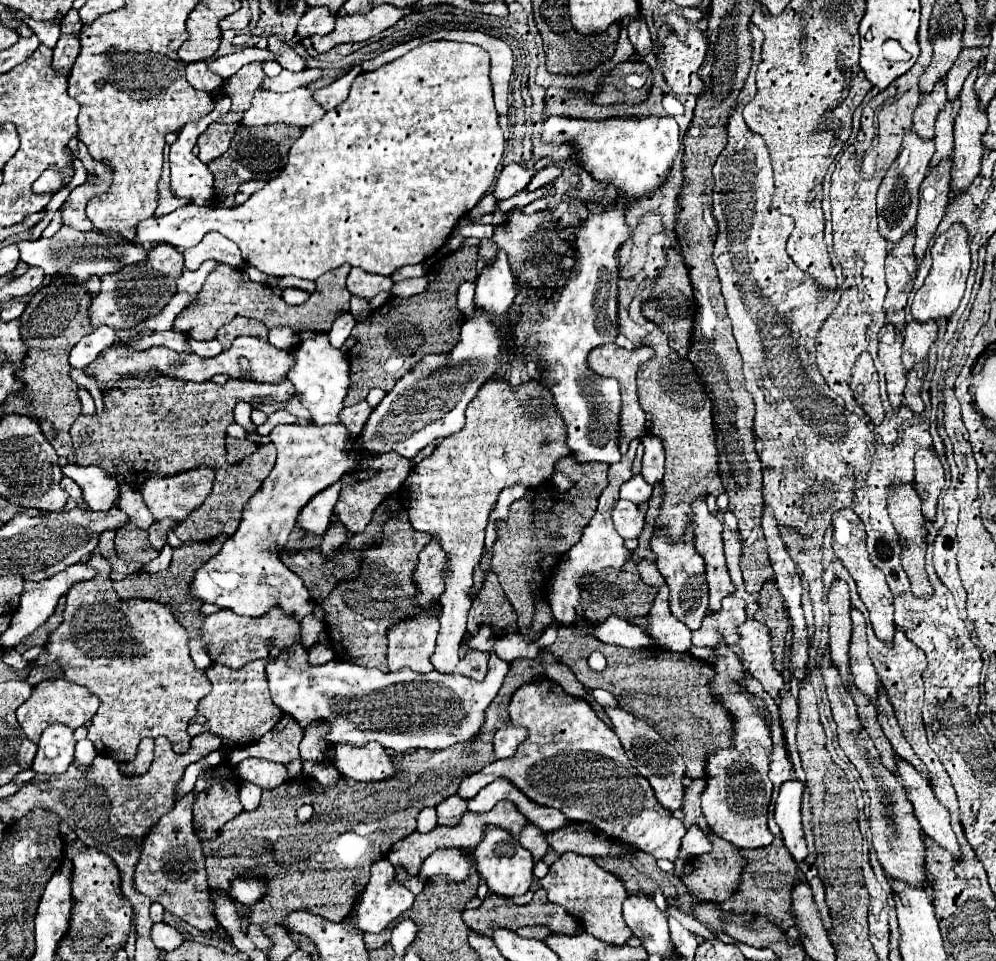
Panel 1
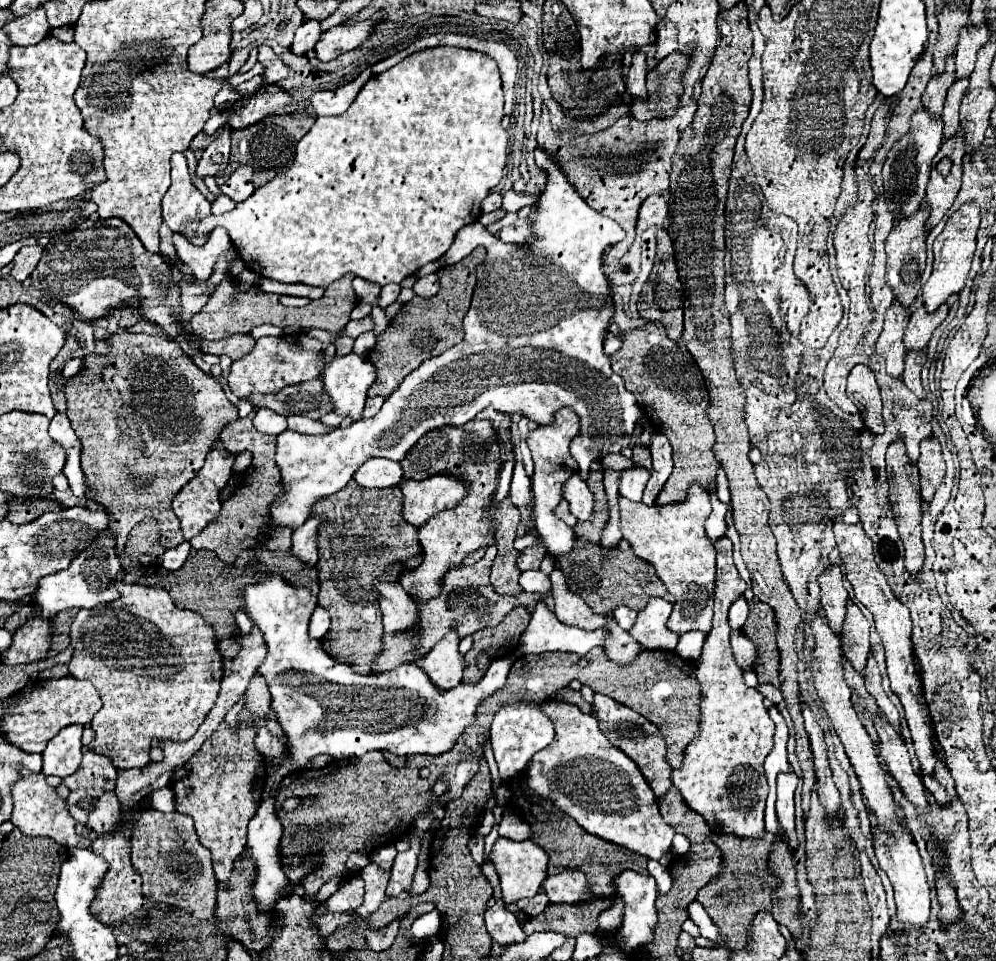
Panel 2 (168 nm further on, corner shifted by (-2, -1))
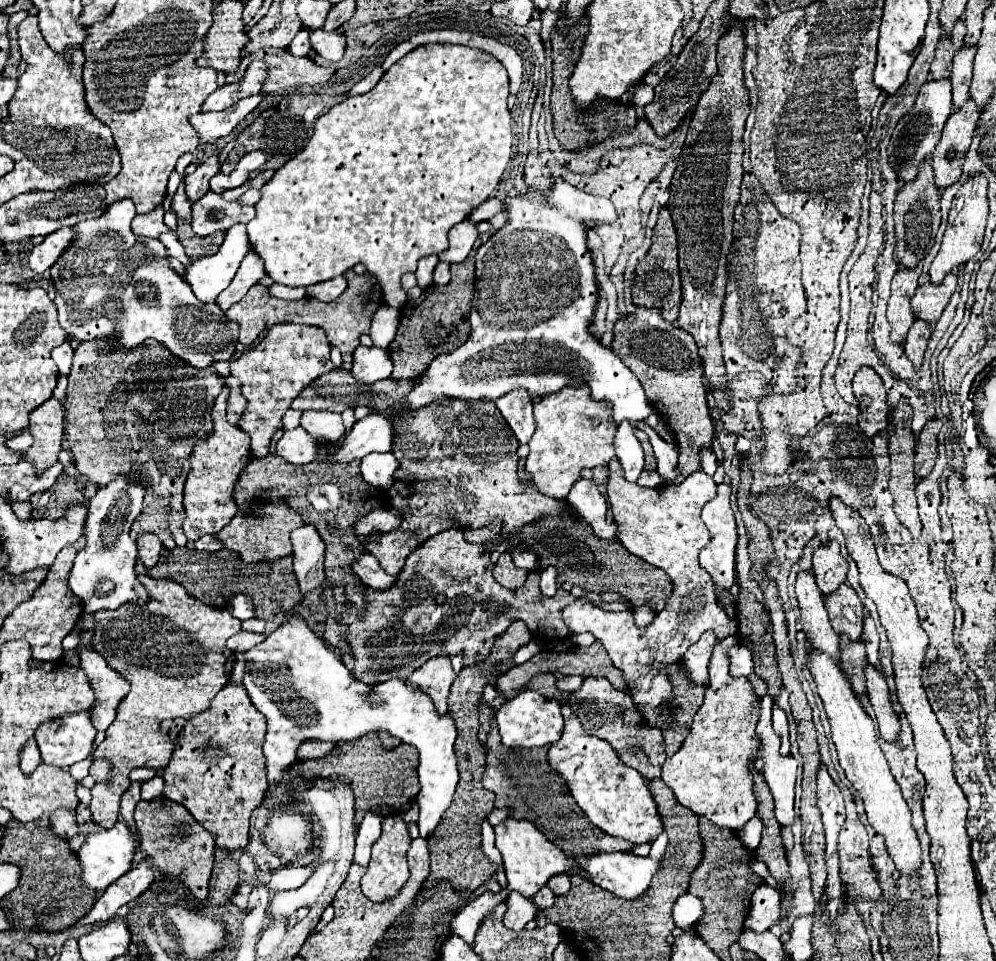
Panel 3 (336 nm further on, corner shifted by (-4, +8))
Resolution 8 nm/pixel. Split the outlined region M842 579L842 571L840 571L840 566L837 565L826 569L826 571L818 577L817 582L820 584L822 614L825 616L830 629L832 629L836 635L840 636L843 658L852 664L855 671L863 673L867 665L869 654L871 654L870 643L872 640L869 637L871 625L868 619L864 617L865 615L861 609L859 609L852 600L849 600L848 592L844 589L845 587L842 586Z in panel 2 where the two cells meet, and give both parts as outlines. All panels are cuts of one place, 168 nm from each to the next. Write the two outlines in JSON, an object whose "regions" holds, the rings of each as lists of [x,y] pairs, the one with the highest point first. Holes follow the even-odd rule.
{"regions":[[[[837,565],[826,569],[817,579],[820,584],[822,614],[830,629],[838,636],[841,636],[844,628],[849,600],[848,592],[842,586],[842,579],[842,571]]],[[[848,600],[844,628],[840,636],[841,649],[843,658],[859,673],[864,672],[871,654],[872,640],[869,637],[871,625],[864,616],[861,609],[852,600]]]]}

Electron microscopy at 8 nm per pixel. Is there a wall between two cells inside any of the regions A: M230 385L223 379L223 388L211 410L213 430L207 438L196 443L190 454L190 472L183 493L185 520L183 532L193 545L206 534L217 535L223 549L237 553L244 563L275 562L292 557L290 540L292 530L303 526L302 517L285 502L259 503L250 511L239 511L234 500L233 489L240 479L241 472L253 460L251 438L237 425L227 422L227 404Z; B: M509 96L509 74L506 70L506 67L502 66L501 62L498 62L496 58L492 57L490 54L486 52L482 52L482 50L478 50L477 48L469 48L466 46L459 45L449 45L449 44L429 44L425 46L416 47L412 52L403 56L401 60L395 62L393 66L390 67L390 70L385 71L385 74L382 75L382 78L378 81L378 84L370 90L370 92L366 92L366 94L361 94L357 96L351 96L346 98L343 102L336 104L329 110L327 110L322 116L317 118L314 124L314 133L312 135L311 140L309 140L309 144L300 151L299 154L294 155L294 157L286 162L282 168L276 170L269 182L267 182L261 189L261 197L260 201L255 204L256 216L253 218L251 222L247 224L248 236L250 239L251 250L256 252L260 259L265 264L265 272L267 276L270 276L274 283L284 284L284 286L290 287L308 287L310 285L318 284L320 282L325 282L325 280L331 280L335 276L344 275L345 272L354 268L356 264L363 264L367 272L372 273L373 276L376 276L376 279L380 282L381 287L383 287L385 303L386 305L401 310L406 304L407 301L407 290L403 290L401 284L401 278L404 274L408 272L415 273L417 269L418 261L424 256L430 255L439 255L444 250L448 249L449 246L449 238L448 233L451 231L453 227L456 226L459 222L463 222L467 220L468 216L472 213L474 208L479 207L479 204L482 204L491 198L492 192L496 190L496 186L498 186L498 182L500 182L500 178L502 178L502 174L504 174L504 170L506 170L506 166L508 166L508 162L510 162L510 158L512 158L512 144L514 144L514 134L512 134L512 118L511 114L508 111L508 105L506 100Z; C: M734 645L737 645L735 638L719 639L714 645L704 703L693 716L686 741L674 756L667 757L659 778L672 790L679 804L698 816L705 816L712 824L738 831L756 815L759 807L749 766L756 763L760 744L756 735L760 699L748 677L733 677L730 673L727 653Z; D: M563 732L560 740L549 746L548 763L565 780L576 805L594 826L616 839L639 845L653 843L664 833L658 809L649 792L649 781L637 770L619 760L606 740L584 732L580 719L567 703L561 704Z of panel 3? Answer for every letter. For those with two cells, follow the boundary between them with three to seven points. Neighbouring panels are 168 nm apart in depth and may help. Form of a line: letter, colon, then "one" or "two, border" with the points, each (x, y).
A: two, border (238, 510), (233, 518), (216, 534)
B: one
C: one
D: one

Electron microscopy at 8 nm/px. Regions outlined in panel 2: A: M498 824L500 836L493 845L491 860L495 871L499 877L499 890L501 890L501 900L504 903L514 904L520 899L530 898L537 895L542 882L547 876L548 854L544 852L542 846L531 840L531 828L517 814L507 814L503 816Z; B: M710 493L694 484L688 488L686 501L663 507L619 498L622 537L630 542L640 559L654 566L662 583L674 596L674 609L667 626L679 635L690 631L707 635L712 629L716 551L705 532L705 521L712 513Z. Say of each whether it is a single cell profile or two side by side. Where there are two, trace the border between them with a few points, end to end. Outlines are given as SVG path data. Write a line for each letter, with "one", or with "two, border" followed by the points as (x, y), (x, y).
A: two, border (500, 836), (519, 841), (530, 840)
B: one

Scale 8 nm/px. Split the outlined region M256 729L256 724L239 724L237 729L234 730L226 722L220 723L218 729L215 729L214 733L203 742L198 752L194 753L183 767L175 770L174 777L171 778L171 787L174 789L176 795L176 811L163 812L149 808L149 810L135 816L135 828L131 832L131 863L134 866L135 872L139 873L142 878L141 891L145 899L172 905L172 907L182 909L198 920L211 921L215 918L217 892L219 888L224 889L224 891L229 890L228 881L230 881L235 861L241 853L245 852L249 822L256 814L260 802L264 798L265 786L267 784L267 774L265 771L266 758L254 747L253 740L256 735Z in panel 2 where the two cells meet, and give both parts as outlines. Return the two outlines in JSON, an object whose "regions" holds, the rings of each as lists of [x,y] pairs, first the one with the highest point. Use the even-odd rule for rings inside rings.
{"regions":[[[[226,722],[220,723],[198,752],[194,753],[183,767],[176,769],[174,777],[171,778],[171,787],[176,795],[176,811],[192,817],[201,845],[211,851],[217,884],[224,891],[229,890],[228,881],[236,859],[245,852],[248,825],[264,798],[267,784],[266,758],[256,750],[253,742],[256,729],[256,724],[239,724],[234,730]]],[[[149,808],[135,816],[135,828],[131,832],[131,863],[135,872],[142,878],[141,891],[145,899],[172,905],[198,920],[211,921],[215,918],[219,886],[214,873],[211,851],[201,845],[190,815]]]]}

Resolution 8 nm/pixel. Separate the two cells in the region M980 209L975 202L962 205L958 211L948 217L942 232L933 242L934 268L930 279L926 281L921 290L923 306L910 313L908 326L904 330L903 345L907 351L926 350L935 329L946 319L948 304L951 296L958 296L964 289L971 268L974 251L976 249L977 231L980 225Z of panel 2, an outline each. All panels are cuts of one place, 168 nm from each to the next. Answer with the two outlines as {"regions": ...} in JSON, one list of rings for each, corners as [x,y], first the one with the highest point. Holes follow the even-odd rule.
{"regions":[[[[968,202],[948,217],[942,232],[933,242],[934,268],[930,279],[926,281],[921,290],[923,306],[928,313],[935,313],[936,309],[949,301],[951,296],[958,296],[958,293],[964,289],[974,258],[980,220],[980,209],[975,202]]],[[[944,303],[935,313],[928,313],[925,307],[919,307],[910,313],[908,326],[904,330],[903,345],[907,351],[926,350],[935,329],[946,319],[948,304]]]]}

